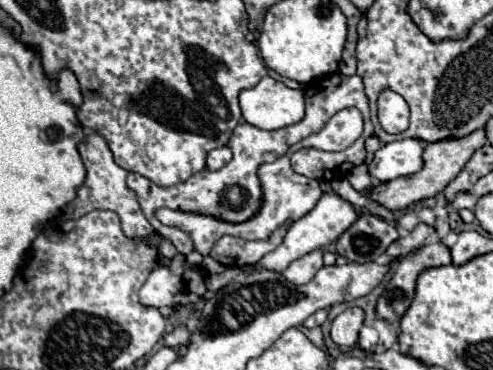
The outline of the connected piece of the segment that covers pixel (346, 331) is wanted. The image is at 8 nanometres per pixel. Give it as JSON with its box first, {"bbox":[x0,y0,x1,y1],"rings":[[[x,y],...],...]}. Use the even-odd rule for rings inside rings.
{"bbox":[331,308,365,348],"rings":[[[347,308],[331,324],[331,338],[339,348],[353,348],[357,344],[359,328],[363,326],[365,312],[361,308]]]}

